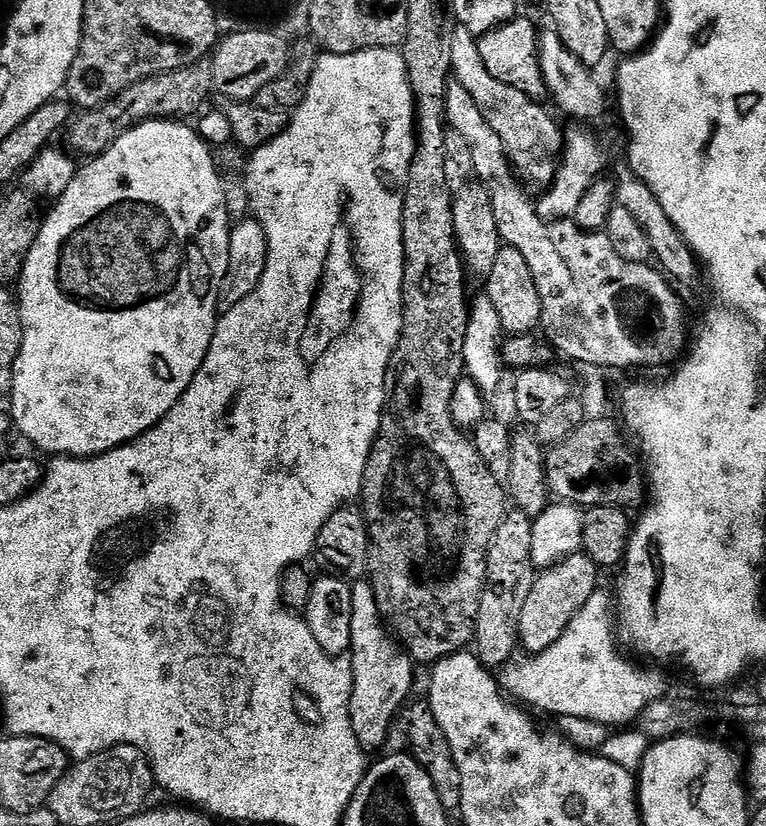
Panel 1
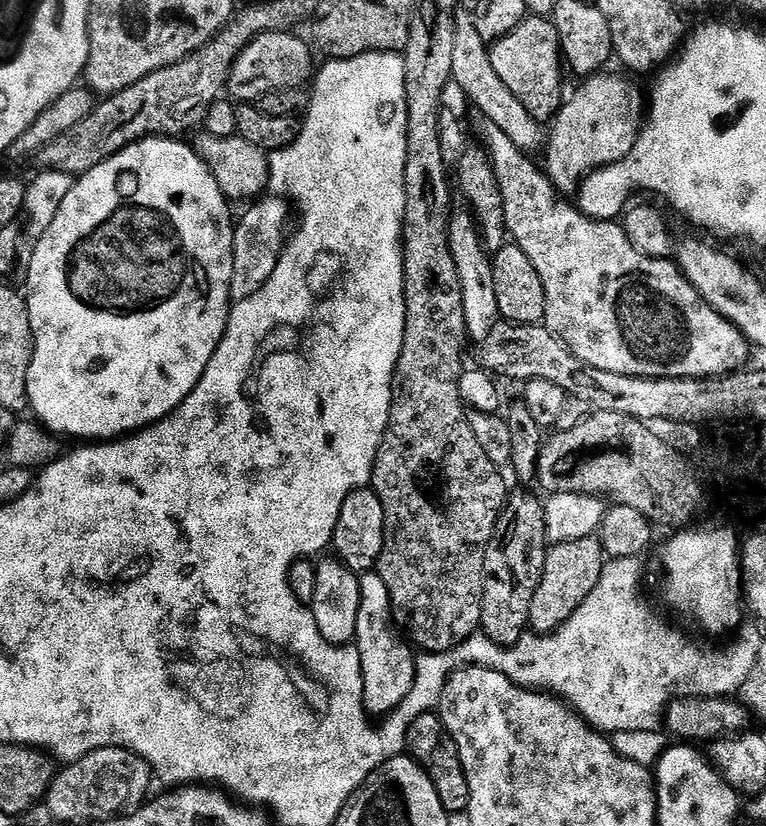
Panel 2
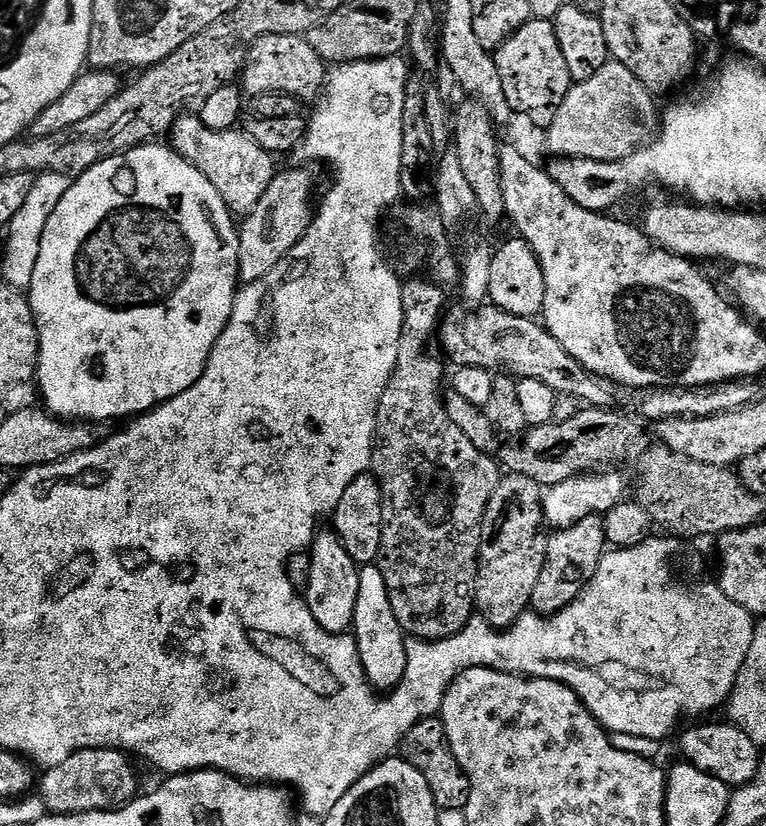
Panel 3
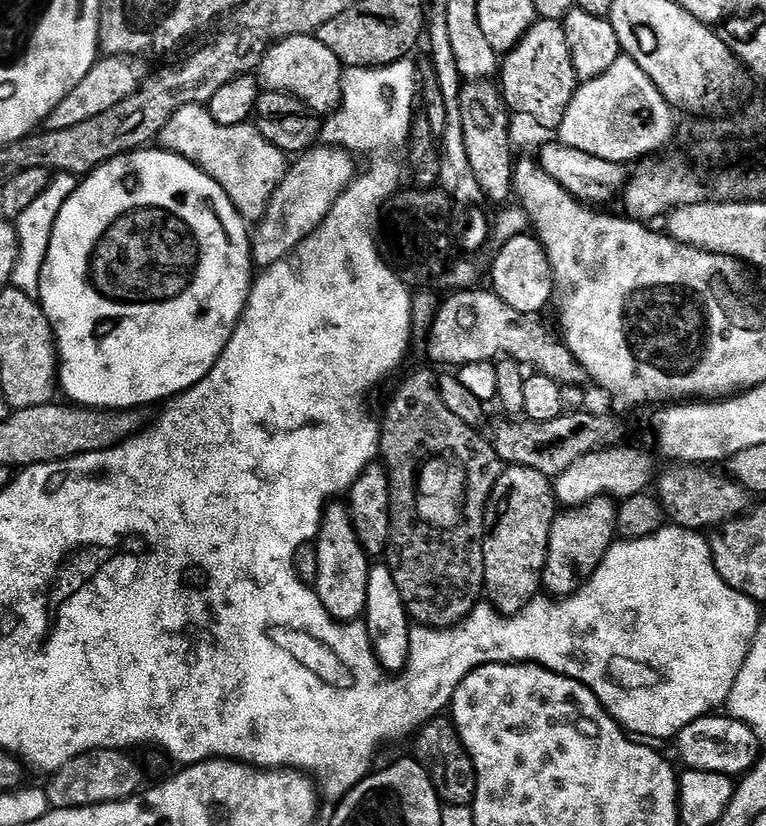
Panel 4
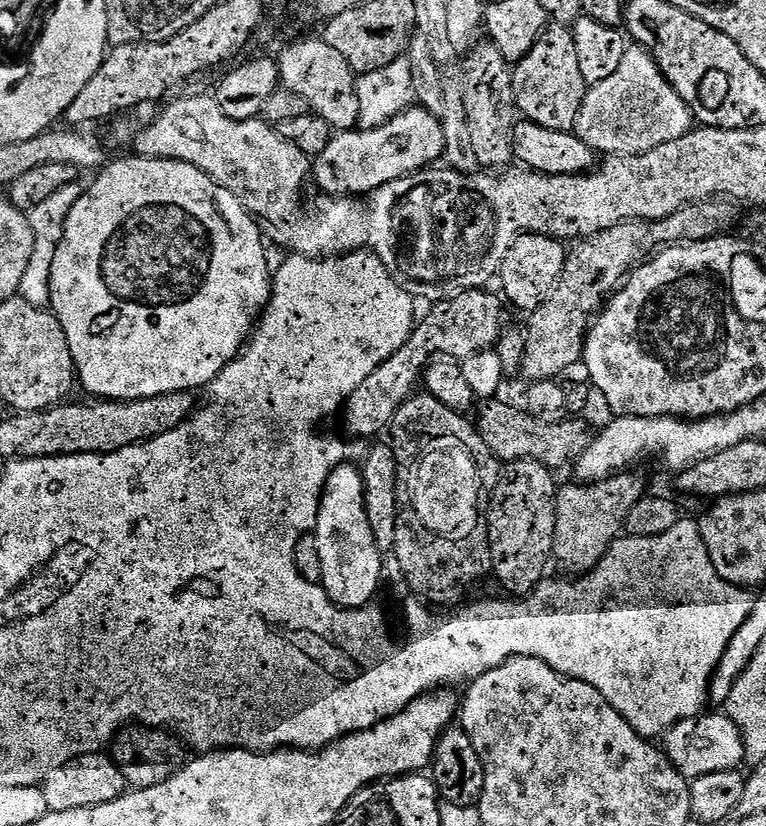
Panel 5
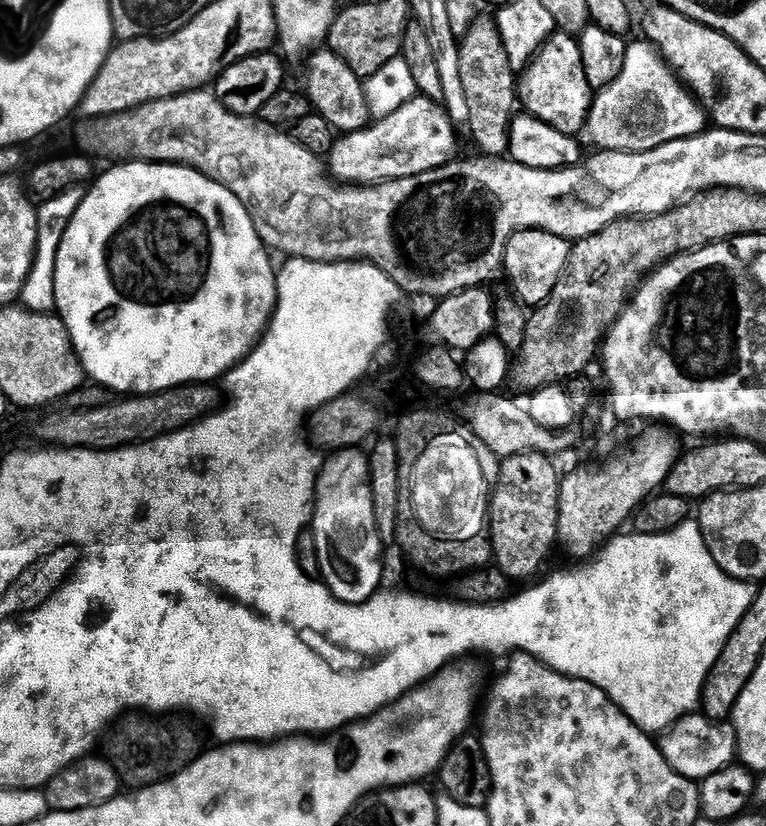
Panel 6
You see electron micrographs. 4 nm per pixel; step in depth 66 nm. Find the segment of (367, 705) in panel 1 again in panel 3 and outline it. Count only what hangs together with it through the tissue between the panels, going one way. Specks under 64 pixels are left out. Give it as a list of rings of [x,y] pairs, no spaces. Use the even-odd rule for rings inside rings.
[[[376,564],[363,565],[360,570],[360,594],[356,607],[354,635],[356,645],[360,650],[362,664],[373,689],[399,688],[406,674],[410,644],[406,639],[400,619],[396,617],[396,611],[391,606],[391,594],[387,588],[386,578]]]

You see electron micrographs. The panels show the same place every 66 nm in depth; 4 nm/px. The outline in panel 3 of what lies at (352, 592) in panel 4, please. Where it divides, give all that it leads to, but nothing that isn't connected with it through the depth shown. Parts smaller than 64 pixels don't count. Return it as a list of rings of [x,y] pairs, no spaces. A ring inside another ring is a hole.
[[[321,531],[310,545],[312,552],[312,577],[308,588],[312,591],[311,603],[314,605],[316,619],[329,632],[344,634],[355,625],[356,607],[360,594],[361,565],[348,552],[343,540],[335,531]]]

